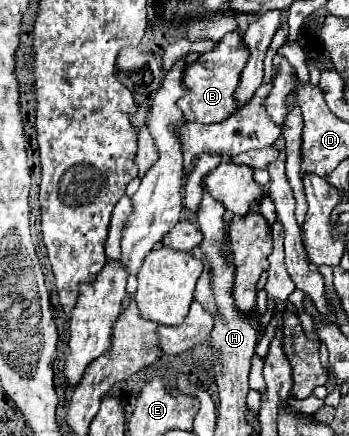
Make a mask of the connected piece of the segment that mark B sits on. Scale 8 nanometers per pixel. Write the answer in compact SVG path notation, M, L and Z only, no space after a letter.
M233 31L233 33L225 35L211 51L201 53L195 63L189 63L183 71L183 87L185 87L187 95L181 97L177 103L179 109L183 111L183 117L187 121L209 125L209 123L219 123L219 121L227 119L233 111L237 111L233 93L239 85L241 69L245 67L247 57L249 57L247 47L243 45L239 33Z

